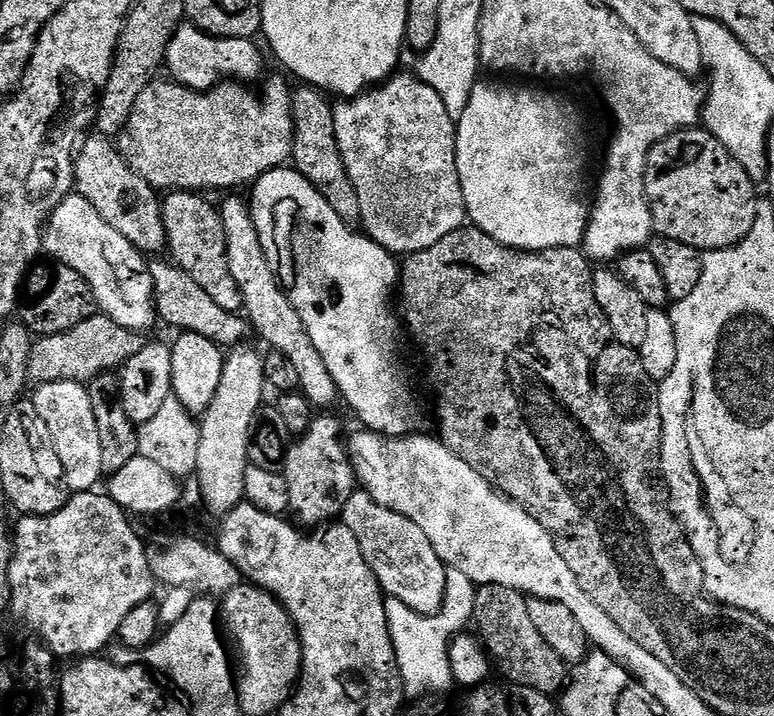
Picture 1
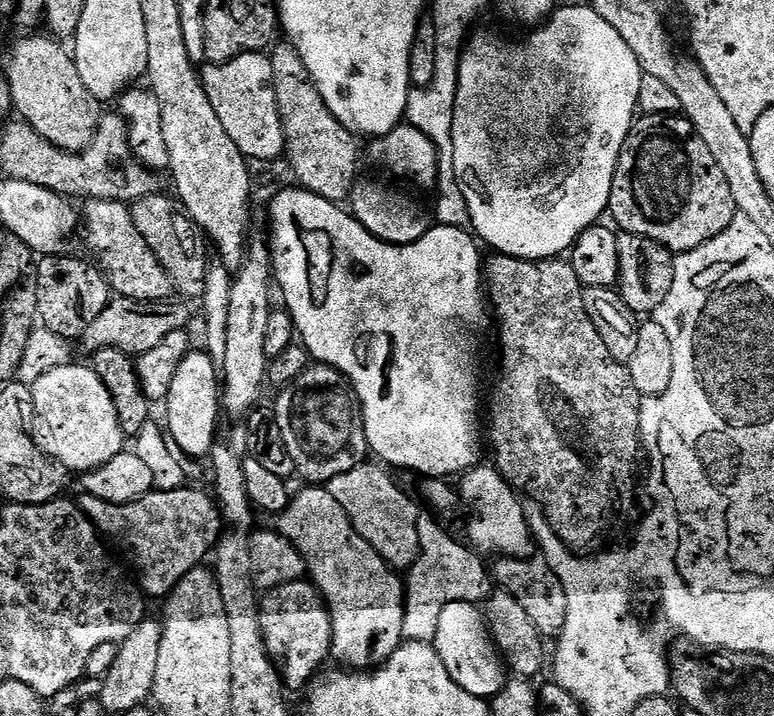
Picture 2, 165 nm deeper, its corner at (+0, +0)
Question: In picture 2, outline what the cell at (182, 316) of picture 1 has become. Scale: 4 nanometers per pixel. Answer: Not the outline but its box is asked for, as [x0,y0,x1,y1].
[82,200,174,304]

